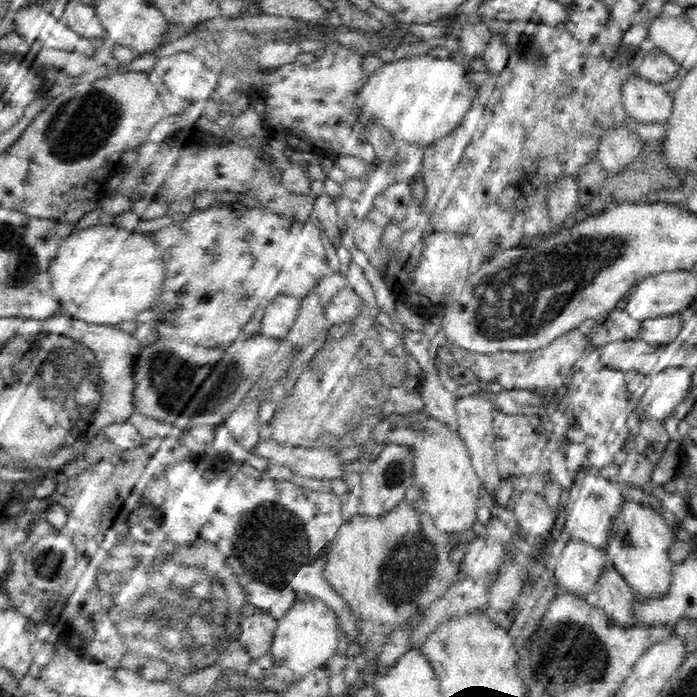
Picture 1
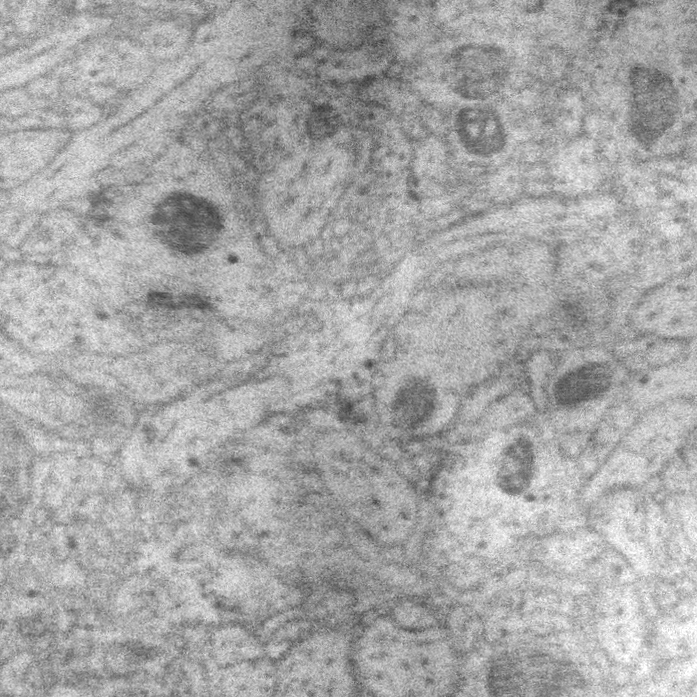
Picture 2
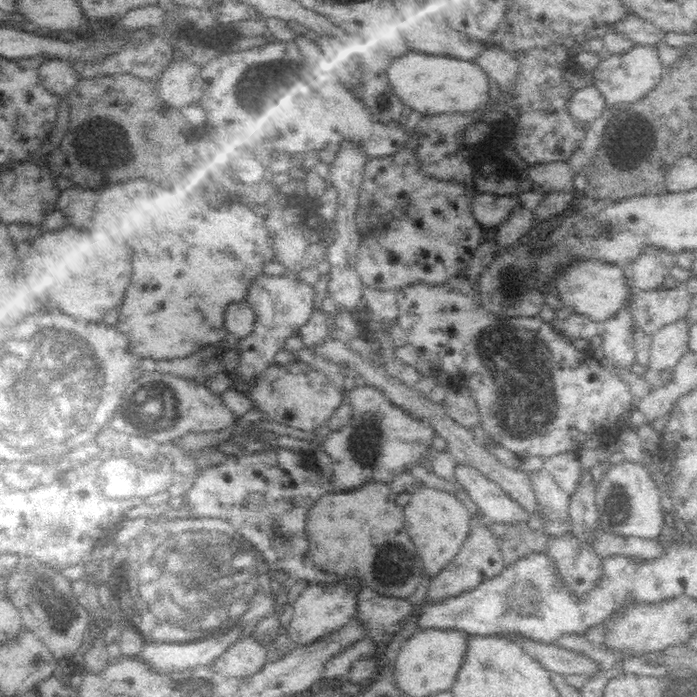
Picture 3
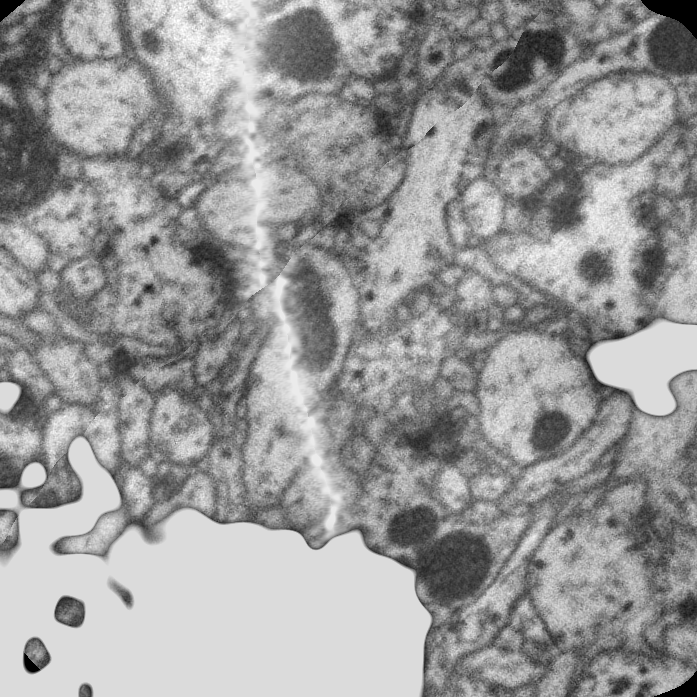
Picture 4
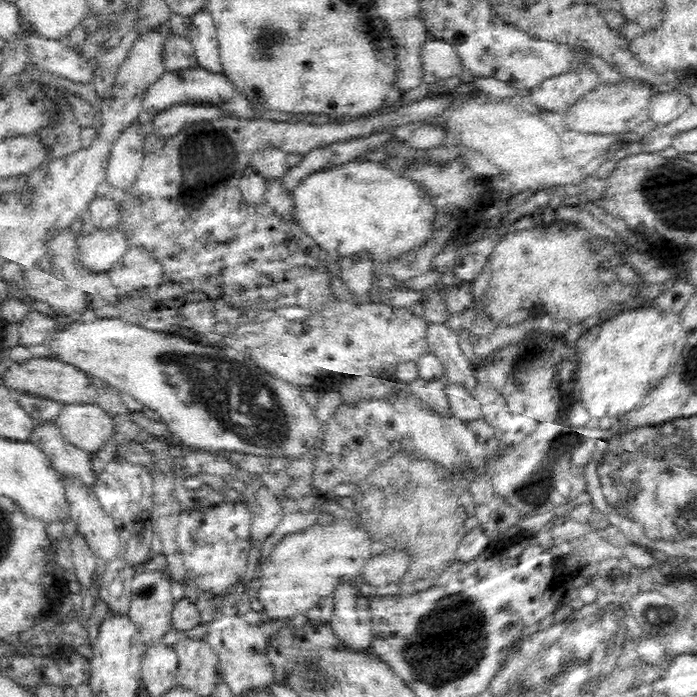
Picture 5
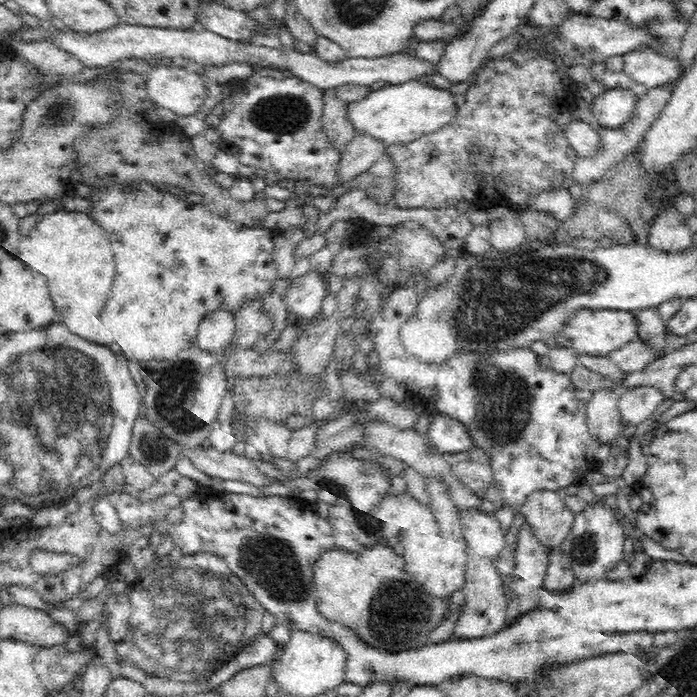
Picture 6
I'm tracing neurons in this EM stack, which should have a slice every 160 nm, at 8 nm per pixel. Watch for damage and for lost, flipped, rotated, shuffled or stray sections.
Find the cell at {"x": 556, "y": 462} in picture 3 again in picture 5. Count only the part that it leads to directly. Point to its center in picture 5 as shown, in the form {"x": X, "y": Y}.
{"x": 151, "y": 602}

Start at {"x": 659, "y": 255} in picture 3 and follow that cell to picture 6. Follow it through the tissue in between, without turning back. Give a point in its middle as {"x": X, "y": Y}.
{"x": 652, "y": 334}

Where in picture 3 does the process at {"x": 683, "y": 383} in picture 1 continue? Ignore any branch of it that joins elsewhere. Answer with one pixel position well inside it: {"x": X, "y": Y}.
{"x": 668, "y": 347}

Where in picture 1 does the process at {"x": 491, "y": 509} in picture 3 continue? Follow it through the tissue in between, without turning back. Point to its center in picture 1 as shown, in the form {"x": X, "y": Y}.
{"x": 532, "y": 514}

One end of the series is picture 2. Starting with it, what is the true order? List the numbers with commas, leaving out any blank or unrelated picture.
2, 4, 5, 1, 6, 3

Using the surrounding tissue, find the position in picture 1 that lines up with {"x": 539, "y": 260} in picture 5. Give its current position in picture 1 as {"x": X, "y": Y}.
{"x": 223, "y": 167}

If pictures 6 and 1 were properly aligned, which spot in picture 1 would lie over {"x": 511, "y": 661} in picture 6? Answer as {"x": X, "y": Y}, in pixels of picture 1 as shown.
{"x": 526, "y": 626}

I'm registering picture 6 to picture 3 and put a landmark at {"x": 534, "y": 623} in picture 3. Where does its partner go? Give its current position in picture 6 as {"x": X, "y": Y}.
{"x": 528, "y": 668}

